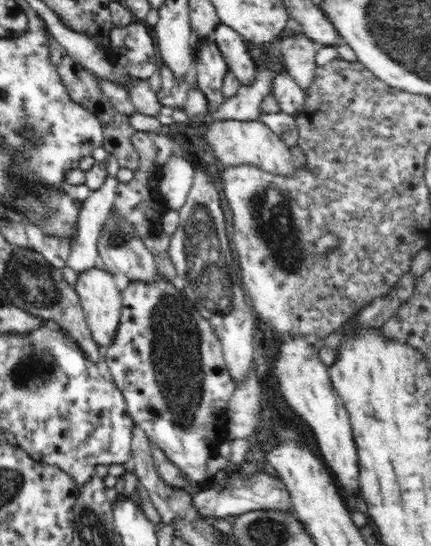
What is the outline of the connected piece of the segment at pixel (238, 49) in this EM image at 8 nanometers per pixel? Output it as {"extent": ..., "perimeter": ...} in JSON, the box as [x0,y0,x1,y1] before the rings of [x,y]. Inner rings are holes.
{"extent":[211,22,254,84],"perimeter":[[[220,22],[211,33],[211,39],[218,45],[226,59],[228,69],[240,84],[250,84],[254,80],[254,62],[246,48],[246,42],[239,32]]]}

